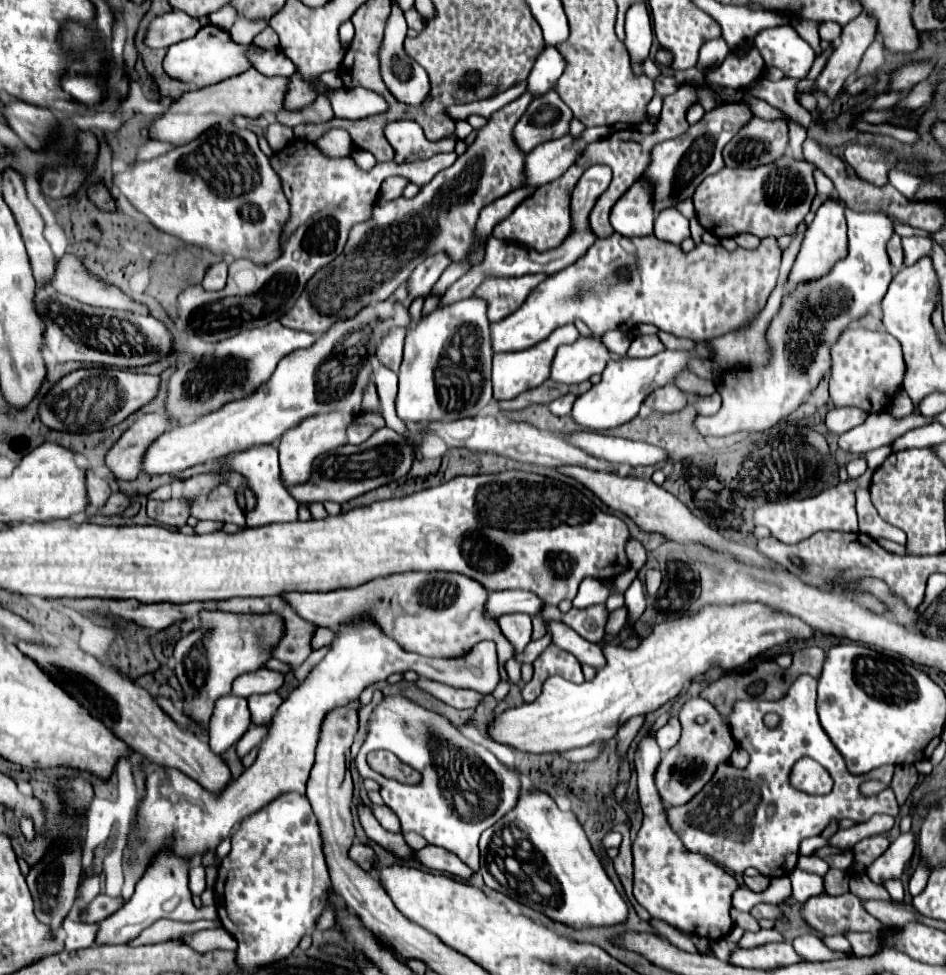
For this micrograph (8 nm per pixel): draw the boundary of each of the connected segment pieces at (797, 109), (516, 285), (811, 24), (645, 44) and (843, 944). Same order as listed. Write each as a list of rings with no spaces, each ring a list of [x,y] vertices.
[[[784,77],[782,81],[768,81],[768,79],[760,79],[754,85],[748,85],[750,93],[758,99],[768,101],[772,107],[780,109],[784,115],[788,115],[794,123],[800,123],[804,129],[808,129],[812,125],[812,113],[808,109],[804,109],[794,93],[796,93],[796,83],[794,79]]]
[[[546,275],[524,277],[486,277],[474,291],[474,297],[482,297],[488,305],[488,321],[500,321],[514,313],[530,295],[530,291],[544,281]]]
[[[798,19],[798,23],[794,25],[794,29],[812,45],[812,49],[820,55],[822,49],[820,49],[820,37],[818,37],[818,27],[820,23],[816,21],[808,21],[808,19]]]
[[[636,1],[626,13],[626,41],[630,53],[630,65],[634,75],[644,75],[642,65],[650,53],[652,45],[652,23],[646,1]]]
[[[834,935],[834,937],[824,937],[822,939],[830,949],[838,949],[838,951],[846,951],[846,953],[850,953],[852,951],[852,945],[846,941],[846,937],[842,937],[842,935]]]

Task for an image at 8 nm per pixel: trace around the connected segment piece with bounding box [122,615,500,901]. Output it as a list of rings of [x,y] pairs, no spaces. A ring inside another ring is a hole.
[[[368,615],[342,623],[336,631],[334,641],[330,643],[330,651],[314,667],[314,673],[308,675],[308,681],[300,683],[298,689],[290,693],[290,699],[286,699],[278,707],[272,719],[268,737],[262,741],[254,765],[246,769],[238,779],[234,779],[232,785],[228,785],[226,793],[212,797],[194,779],[186,777],[180,769],[174,769],[174,767],[156,767],[148,775],[146,801],[142,801],[142,813],[138,813],[138,817],[146,821],[146,831],[142,833],[130,831],[130,841],[124,853],[126,881],[122,889],[122,899],[128,901],[132,897],[136,881],[142,877],[144,869],[150,865],[158,849],[170,839],[170,835],[176,835],[174,851],[178,851],[178,855],[184,855],[184,857],[192,857],[194,853],[200,855],[204,853],[204,849],[218,847],[218,843],[232,831],[236,823],[256,813],[264,805],[268,805],[274,797],[288,791],[306,793],[306,781],[314,767],[316,745],[318,745],[326,715],[336,707],[346,707],[350,705],[350,701],[356,701],[368,685],[384,681],[388,675],[402,673],[408,669],[416,671],[420,677],[426,675],[426,679],[434,679],[452,687],[468,687],[482,695],[490,695],[500,683],[494,641],[480,641],[462,659],[454,659],[454,661],[426,659],[422,655],[404,651]],[[170,795],[182,795],[182,799],[172,799]],[[140,847],[146,847],[146,851],[136,853],[136,849]],[[126,857],[134,857],[134,861],[126,865]]]

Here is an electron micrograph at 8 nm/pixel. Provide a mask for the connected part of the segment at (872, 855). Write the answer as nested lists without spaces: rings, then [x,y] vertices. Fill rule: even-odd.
[[[874,835],[868,839],[862,839],[860,843],[854,845],[854,861],[862,863],[862,865],[872,865],[872,861],[876,861],[886,849],[888,849],[888,839],[884,835]]]

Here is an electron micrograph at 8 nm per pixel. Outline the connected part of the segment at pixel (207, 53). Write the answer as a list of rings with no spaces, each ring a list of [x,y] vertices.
[[[206,25],[194,37],[190,37],[186,41],[180,41],[180,43],[176,43],[168,49],[166,59],[164,59],[164,71],[178,81],[194,83],[198,87],[208,87],[208,85],[220,83],[228,77],[240,75],[246,69],[250,69],[252,65],[250,65],[250,61],[246,61],[244,51],[246,51],[246,47],[236,45],[230,39],[228,31],[218,29],[214,25]]]

